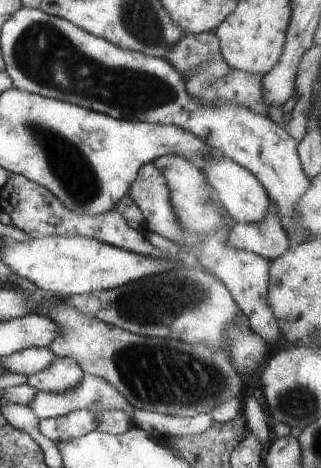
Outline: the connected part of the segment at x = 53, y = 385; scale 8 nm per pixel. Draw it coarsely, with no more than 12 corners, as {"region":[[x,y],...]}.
{"region":[[70,358],[52,364],[26,377],[42,392],[66,392],[84,376]]}

